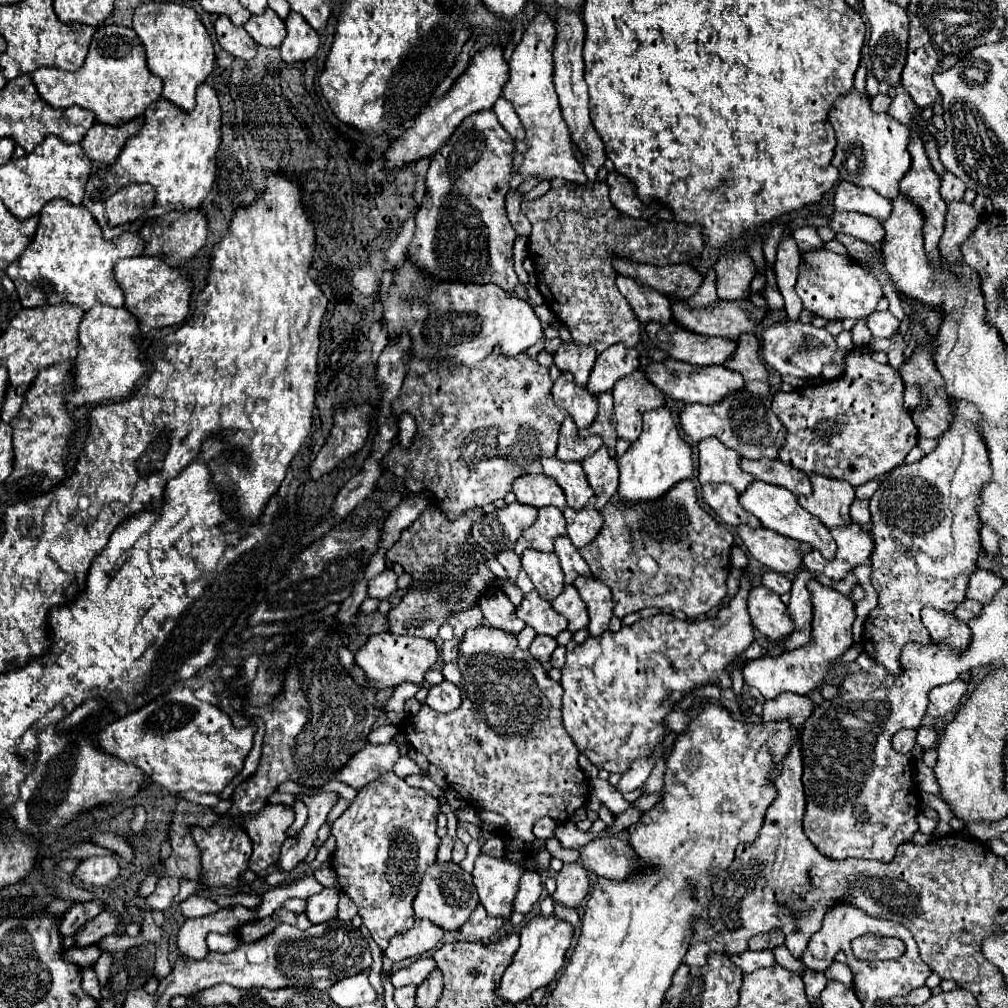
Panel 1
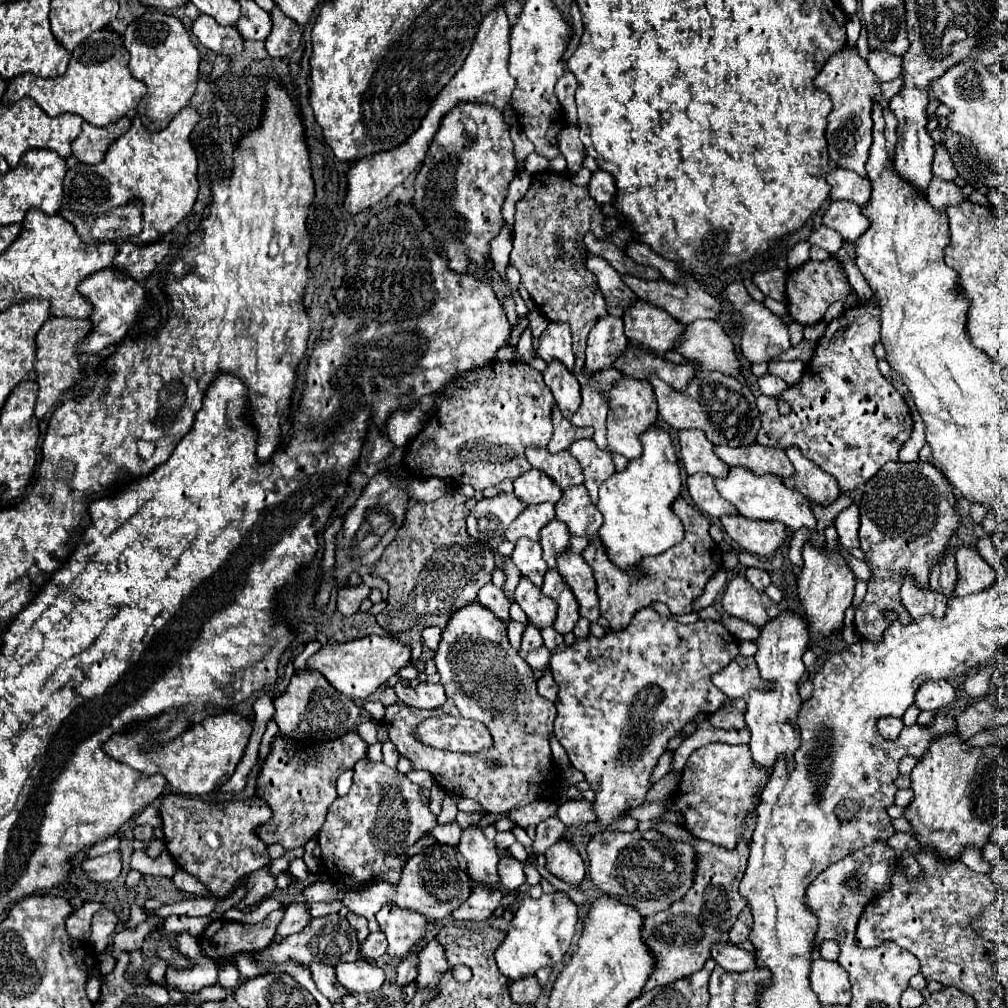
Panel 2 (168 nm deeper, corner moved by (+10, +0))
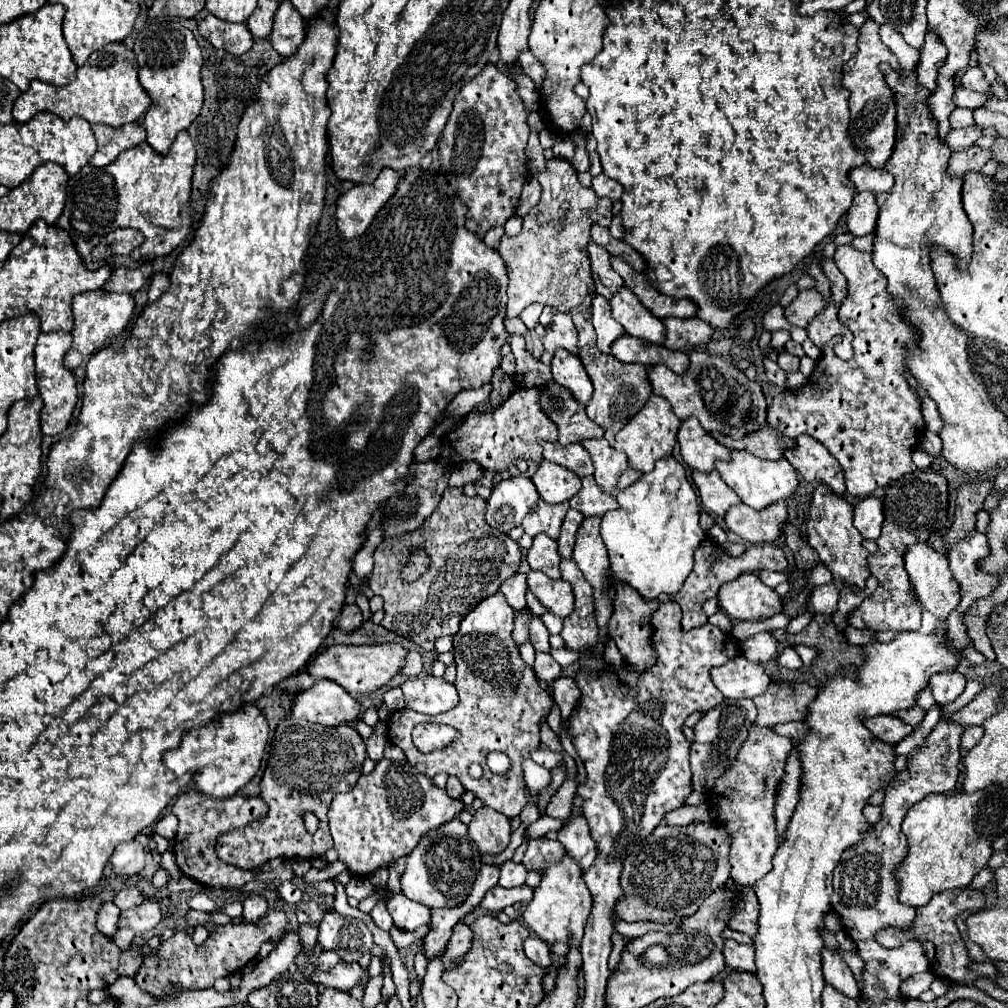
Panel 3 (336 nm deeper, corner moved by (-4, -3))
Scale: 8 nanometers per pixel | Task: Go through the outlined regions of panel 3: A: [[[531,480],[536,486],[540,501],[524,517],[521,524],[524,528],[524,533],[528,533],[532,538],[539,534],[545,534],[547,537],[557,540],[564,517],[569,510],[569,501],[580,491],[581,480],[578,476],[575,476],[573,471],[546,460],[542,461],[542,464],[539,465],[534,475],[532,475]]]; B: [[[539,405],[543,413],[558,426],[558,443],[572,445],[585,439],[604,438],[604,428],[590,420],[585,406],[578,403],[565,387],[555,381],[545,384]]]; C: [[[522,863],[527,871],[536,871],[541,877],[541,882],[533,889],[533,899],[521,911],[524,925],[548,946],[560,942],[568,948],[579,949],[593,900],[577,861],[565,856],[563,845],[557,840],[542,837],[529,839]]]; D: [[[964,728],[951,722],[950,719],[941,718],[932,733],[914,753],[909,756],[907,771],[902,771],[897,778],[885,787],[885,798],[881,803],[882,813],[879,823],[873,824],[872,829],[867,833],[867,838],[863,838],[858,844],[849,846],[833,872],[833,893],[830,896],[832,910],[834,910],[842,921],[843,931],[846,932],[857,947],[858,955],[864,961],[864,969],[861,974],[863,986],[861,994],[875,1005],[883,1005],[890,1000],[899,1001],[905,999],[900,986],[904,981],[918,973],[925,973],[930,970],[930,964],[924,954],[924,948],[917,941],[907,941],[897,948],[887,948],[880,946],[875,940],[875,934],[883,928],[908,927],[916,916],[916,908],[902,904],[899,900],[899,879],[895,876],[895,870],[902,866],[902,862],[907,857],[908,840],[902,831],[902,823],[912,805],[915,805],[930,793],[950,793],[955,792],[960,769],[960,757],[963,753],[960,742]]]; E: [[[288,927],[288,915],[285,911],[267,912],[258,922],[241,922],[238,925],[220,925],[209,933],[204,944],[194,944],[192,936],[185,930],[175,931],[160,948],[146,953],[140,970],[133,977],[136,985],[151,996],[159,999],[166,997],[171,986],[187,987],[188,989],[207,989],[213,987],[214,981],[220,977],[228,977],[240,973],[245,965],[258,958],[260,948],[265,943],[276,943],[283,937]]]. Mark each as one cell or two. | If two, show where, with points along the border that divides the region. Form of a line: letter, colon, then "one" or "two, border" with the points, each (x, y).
A: two, border (540, 499), (542, 498), (550, 503), (568, 502)
B: one
C: two, border (564, 855), (560, 862), (551, 864), (541, 877)
D: one
E: one

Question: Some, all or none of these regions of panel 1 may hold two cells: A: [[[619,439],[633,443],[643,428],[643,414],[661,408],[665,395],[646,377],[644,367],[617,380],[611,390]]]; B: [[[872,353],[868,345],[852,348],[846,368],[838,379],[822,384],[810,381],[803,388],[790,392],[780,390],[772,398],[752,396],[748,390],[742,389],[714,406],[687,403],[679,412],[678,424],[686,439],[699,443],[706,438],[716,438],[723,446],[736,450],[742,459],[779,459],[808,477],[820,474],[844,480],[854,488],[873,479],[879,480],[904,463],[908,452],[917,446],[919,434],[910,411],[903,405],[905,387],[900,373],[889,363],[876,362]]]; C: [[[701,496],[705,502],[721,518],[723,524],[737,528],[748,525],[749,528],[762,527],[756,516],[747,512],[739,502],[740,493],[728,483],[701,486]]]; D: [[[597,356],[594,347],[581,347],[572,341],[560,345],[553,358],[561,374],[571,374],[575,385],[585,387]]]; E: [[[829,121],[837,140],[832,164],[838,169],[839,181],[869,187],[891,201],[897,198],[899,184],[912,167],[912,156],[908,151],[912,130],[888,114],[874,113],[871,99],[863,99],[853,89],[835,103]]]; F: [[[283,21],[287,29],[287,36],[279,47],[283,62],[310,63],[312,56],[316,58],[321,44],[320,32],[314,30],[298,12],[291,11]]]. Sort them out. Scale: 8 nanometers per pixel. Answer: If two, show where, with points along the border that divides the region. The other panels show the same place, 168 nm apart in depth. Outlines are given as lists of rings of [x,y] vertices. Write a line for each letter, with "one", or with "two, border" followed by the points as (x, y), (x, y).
A: one
B: two, border (771, 398), (770, 407), (786, 430), (784, 444), (778, 452), (779, 458)
C: one
D: one
E: one
F: one

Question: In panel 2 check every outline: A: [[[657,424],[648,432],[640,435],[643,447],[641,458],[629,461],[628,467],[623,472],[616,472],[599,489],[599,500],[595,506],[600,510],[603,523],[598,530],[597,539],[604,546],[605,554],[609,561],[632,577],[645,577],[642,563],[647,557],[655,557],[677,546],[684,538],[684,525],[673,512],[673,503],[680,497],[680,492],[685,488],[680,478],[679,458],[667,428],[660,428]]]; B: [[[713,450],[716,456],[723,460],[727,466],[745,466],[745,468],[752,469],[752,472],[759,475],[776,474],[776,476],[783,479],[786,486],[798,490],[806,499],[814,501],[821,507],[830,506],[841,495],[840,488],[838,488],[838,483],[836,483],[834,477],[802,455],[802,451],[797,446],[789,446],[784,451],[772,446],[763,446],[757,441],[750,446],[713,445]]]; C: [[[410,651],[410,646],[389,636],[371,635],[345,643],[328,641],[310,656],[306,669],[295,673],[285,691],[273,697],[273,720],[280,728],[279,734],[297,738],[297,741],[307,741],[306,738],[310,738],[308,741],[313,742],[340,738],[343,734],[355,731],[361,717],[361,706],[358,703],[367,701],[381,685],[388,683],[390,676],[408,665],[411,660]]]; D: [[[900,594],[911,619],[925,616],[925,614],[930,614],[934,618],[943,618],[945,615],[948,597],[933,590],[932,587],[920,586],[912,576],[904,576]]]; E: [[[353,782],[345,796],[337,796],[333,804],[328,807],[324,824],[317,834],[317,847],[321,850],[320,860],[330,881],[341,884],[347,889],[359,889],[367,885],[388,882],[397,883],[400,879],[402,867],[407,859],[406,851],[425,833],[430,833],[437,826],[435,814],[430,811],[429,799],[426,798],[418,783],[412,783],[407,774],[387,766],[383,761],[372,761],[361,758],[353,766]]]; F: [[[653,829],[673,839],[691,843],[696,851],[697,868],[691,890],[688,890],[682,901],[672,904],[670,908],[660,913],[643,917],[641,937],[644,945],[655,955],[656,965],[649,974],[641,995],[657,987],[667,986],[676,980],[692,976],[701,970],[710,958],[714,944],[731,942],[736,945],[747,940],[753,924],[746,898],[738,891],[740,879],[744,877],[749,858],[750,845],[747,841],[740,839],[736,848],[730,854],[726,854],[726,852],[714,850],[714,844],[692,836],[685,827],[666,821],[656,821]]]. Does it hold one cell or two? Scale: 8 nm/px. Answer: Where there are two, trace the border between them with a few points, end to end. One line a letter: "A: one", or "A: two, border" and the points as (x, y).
A: one
B: two, border (785, 451), (785, 455), (792, 465), (792, 472), (783, 479)
C: two, border (306, 669), (316, 670), (340, 692), (358, 702)
D: one
E: one
F: two, border (746, 905), (737, 914), (728, 931), (729, 941)

